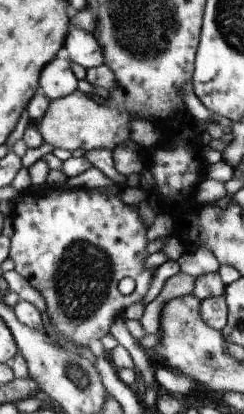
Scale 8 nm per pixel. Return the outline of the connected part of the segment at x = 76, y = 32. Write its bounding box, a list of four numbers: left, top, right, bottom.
[65,26,105,70]

